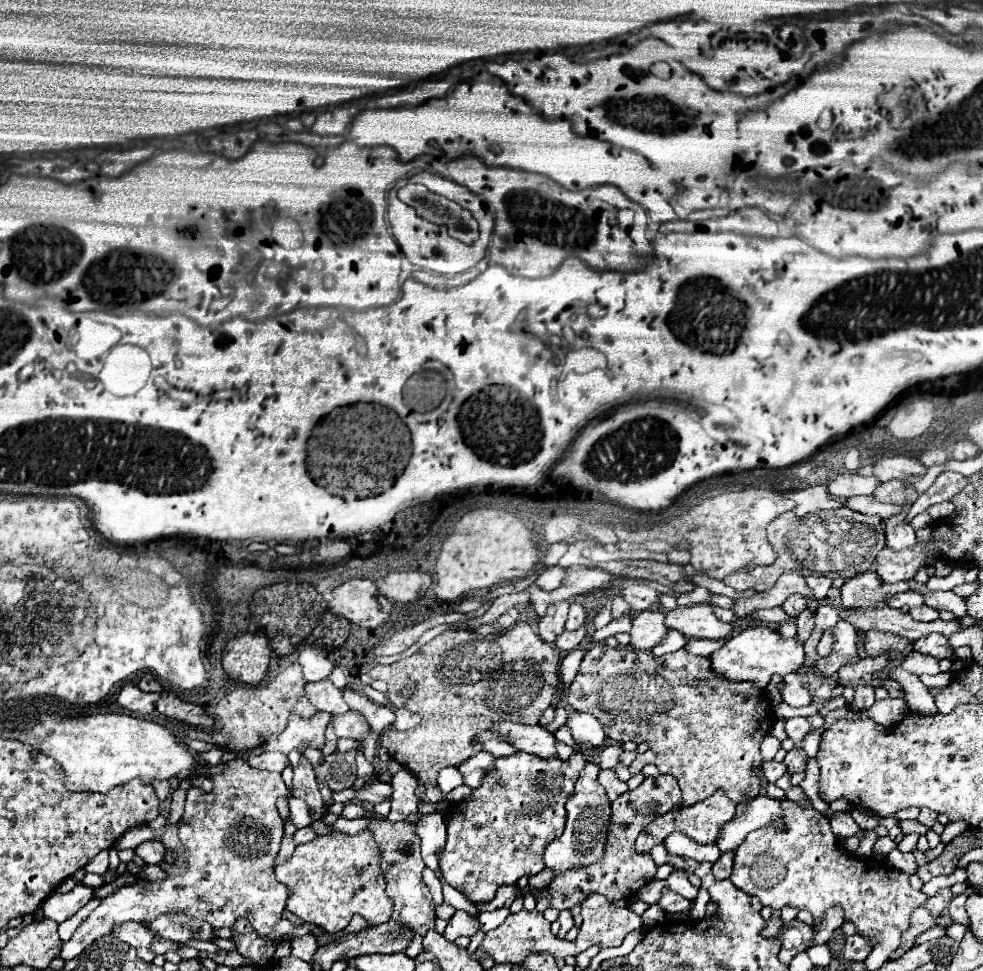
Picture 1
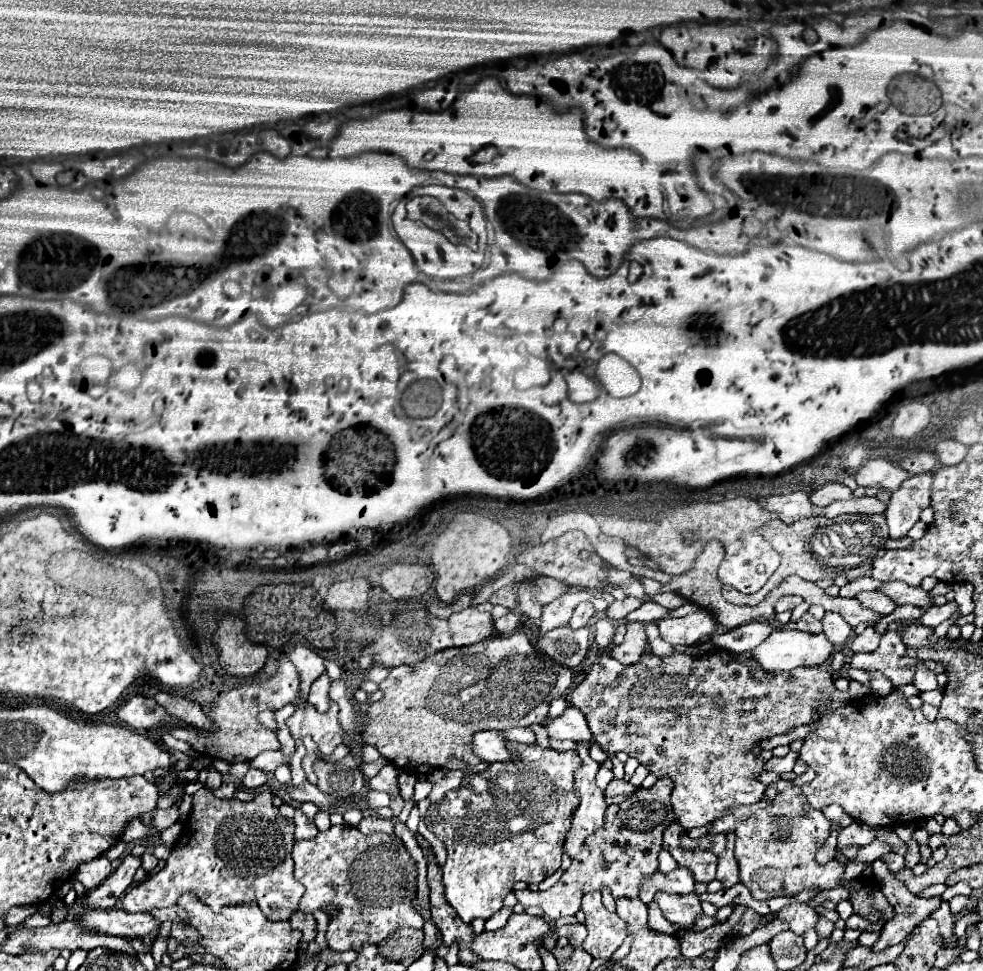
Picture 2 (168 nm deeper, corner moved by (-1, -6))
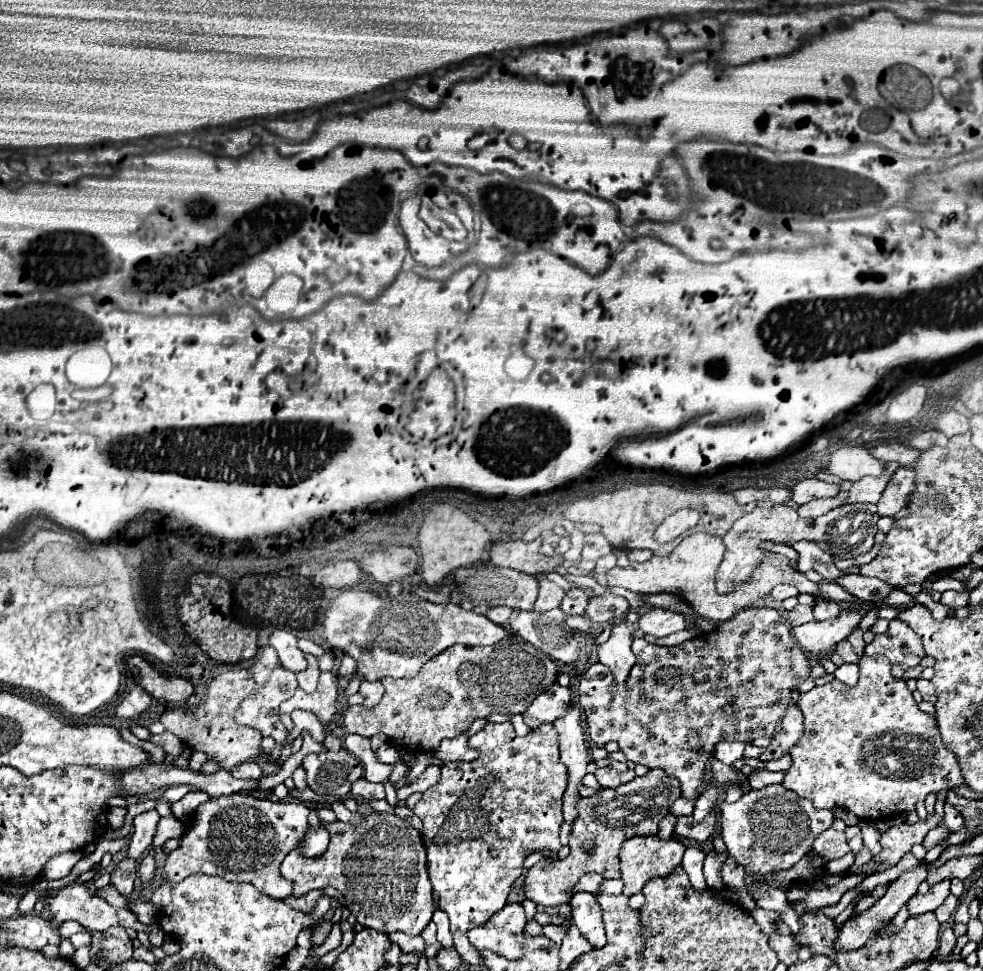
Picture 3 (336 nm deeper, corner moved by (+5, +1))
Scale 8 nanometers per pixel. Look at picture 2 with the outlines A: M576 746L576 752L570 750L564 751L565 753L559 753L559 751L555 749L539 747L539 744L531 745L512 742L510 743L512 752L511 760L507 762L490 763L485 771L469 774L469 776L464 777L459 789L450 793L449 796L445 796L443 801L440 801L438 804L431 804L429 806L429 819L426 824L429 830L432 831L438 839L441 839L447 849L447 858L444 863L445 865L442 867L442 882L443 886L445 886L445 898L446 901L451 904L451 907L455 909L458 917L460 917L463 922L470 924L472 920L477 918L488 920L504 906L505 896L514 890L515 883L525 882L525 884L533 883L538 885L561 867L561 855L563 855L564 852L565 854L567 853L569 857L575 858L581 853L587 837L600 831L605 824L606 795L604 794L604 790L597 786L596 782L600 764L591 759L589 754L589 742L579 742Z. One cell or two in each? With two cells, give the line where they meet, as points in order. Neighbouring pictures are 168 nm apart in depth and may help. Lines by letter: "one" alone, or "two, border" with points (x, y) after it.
A: two, border (576, 752), (581, 761), (573, 781), (578, 804), (562, 842), (563, 852)

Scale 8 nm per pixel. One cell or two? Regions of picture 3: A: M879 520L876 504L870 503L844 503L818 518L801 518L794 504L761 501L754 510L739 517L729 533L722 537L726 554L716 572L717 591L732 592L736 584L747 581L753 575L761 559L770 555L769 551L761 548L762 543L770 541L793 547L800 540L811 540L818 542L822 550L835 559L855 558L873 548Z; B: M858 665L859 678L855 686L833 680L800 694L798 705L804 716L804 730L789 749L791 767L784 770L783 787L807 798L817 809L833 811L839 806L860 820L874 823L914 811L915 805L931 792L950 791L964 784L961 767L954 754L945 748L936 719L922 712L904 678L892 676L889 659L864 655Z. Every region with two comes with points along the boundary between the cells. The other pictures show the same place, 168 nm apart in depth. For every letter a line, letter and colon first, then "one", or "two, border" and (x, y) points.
A: one
B: one

